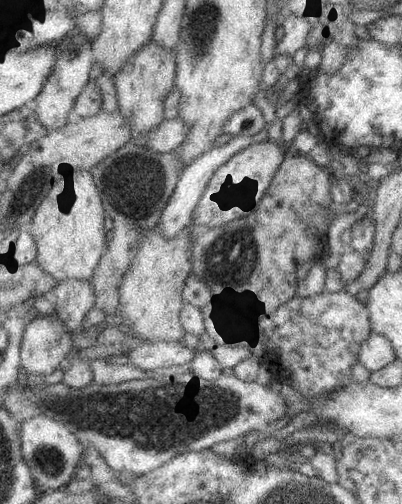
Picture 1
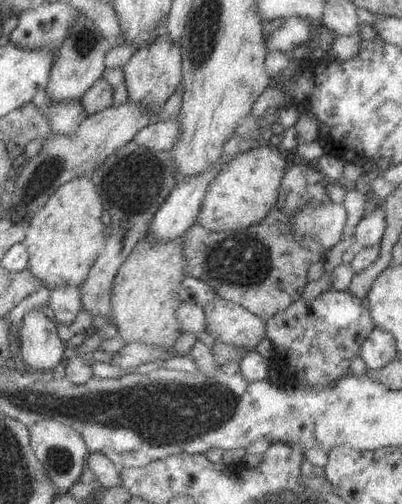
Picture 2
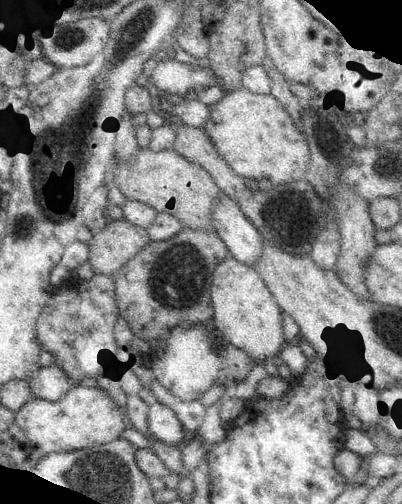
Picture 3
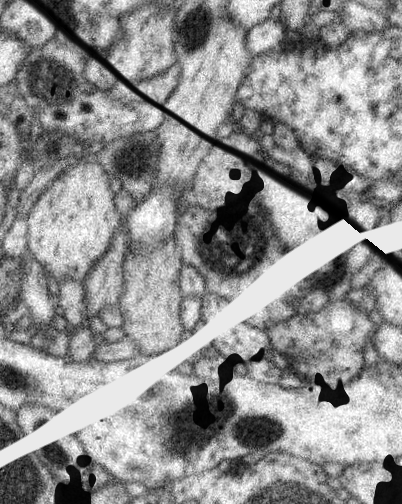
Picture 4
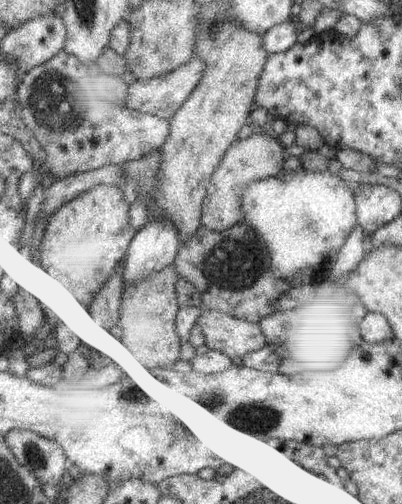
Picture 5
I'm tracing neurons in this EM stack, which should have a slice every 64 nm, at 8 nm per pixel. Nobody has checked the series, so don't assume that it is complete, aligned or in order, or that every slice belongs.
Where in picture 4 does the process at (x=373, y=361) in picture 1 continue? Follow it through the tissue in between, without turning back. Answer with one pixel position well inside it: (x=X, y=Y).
(x=392, y=342)

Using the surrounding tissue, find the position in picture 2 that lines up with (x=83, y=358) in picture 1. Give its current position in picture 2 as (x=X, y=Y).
(x=81, y=356)

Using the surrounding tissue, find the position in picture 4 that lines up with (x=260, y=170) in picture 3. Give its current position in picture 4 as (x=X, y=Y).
(x=100, y=199)

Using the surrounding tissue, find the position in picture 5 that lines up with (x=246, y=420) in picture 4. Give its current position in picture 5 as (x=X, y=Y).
(x=244, y=407)

